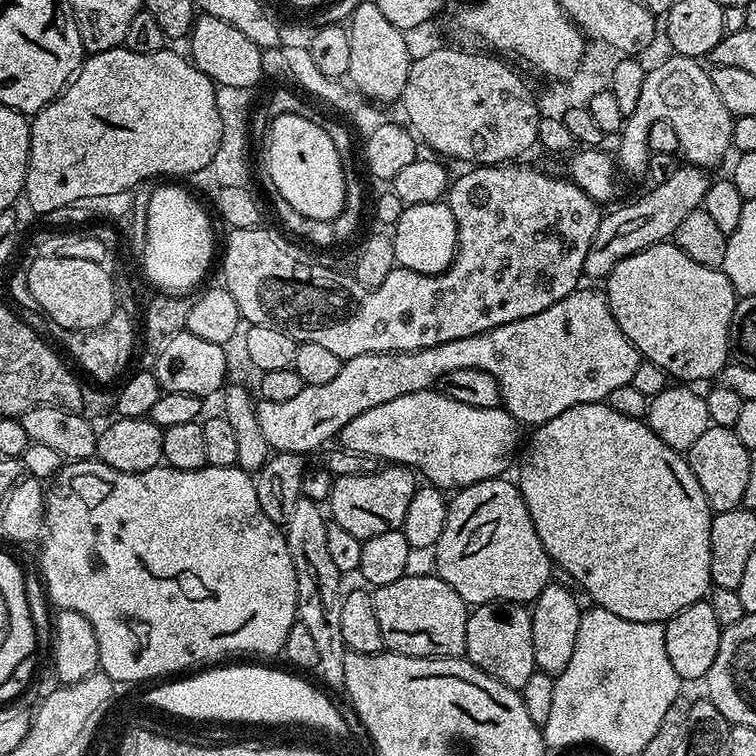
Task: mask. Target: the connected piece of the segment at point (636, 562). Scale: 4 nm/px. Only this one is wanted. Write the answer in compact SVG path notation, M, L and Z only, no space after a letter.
M606 402L570 406L570 410L562 410L558 418L550 418L550 422L539 425L533 432L536 433L533 434L528 449L526 444L519 461L518 487L526 502L526 510L530 510L534 530L538 530L538 538L542 538L542 546L552 557L553 565L559 571L561 568L573 580L571 583L592 599L589 601L595 607L610 610L610 614L618 614L618 618L630 618L630 622L659 624L671 620L679 612L686 610L686 606L696 604L709 595L713 587L710 574L710 526L714 513L706 502L706 494L702 494L702 486L698 486L698 478L694 478L687 459L681 453L666 446L666 442L662 442L662 438L658 438L658 434L654 434L654 430L650 430L644 420L626 418L626 414L610 410Z

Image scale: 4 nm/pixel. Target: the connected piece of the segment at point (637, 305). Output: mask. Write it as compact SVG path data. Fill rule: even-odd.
M665 242L622 258L606 277L607 284L610 310L643 359L662 366L680 382L719 377L730 360L732 315L738 299L721 269L702 266L686 258L675 242Z

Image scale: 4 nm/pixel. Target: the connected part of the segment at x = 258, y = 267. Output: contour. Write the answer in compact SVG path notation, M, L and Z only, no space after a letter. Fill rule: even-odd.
M524 163L472 166L451 181L446 202L458 226L456 257L446 271L436 276L397 266L382 286L370 289L359 284L355 275L347 276L308 260L307 254L299 252L283 231L261 226L250 230L233 228L227 233L223 287L234 298L237 313L243 319L245 316L249 325L269 324L289 332L297 341L319 342L338 354L341 361L371 352L422 350L542 314L542 310L554 306L554 302L562 302L562 298L581 287L586 254L596 237L602 208L579 184L567 178L559 180Z

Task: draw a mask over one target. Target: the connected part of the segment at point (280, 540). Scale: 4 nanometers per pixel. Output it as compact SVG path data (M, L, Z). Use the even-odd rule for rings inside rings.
M93 458L65 463L56 473L50 487L47 489L44 501L42 536L44 553L38 561L44 587L49 601L57 609L75 610L88 619L90 626L94 626L94 638L98 638L100 651L100 668L112 681L121 685L136 684L139 680L152 682L157 678L187 673L196 668L195 664L208 666L213 662L223 661L223 656L228 656L231 652L257 652L260 656L272 656L275 652L276 655L283 653L290 630L298 622L295 562L291 550L288 549L287 535L279 523L271 521L263 513L262 506L254 494L253 481L246 478L245 473L239 470L203 468L178 470L161 466L138 474L126 474Z

